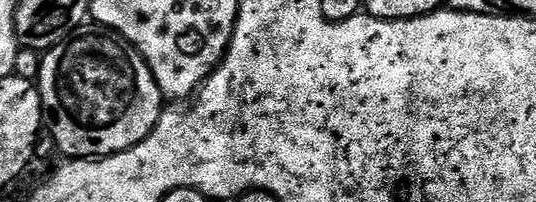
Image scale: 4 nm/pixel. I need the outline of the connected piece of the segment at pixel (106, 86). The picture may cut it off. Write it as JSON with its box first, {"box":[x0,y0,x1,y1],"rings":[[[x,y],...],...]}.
{"box":[38,26,164,158],"rings":[[[83,26],[70,33],[69,37],[57,44],[54,48],[46,49],[42,56],[42,65],[38,71],[38,93],[42,96],[42,114],[45,127],[50,128],[50,136],[54,139],[54,144],[63,152],[66,158],[101,158],[104,156],[114,156],[118,152],[128,150],[136,146],[145,136],[156,126],[156,122],[162,117],[164,111],[164,97],[156,86],[154,75],[146,60],[136,51],[134,45],[130,44],[117,32],[112,32],[108,28],[101,26]]]}

